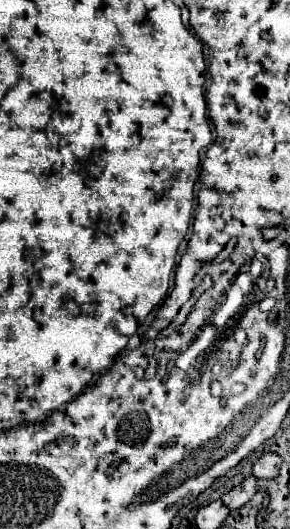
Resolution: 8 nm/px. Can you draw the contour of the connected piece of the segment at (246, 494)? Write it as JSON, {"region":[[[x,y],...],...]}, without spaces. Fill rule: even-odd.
{"region":[[[250,475],[250,477],[246,477],[240,485],[232,487],[228,493],[224,493],[224,495],[222,495],[222,501],[224,501],[230,509],[240,509],[242,505],[246,505],[246,503],[252,499],[254,493],[256,493],[256,477]]]}

